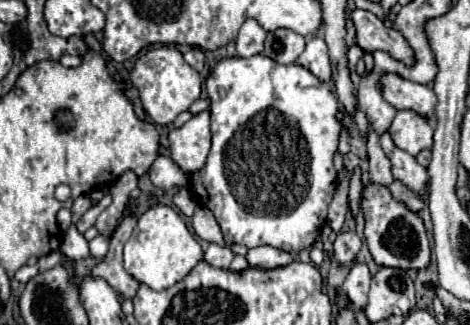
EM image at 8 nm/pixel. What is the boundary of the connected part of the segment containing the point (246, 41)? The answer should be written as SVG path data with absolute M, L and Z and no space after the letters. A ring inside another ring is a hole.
M248 19L240 27L240 33L236 37L236 55L238 57L252 57L252 55L262 53L264 37L266 37L266 31L258 25L258 21Z

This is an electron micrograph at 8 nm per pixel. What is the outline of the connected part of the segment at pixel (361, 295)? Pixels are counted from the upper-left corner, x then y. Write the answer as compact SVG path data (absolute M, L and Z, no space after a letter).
M354 263L342 289L348 295L354 309L364 309L368 303L368 289L370 289L368 265L366 263Z

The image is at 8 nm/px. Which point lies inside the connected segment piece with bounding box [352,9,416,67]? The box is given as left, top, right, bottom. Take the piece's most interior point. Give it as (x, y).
(373, 35)

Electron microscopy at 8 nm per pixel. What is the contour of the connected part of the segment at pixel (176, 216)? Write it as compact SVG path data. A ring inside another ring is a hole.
M154 203L146 213L138 217L136 229L124 245L124 267L128 269L128 273L132 273L132 277L136 277L136 281L160 291L172 287L176 281L182 281L202 259L202 255L202 247L188 231L180 213L170 205Z

